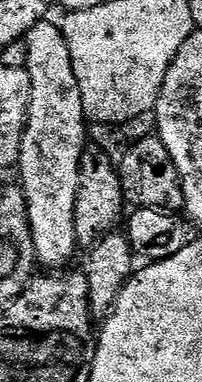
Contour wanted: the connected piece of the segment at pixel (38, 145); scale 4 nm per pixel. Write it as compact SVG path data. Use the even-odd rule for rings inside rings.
M48 18L41 20L23 39L30 102L28 126L20 143L18 184L24 190L28 207L28 225L37 265L44 270L64 270L71 265L68 263L72 255L78 252L74 202L80 185L80 159L86 150L86 121L63 27L50 21Z

